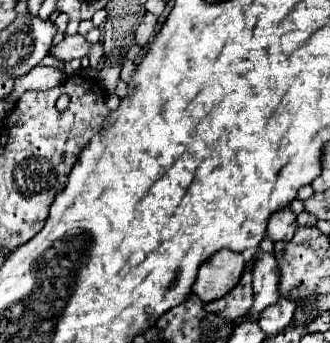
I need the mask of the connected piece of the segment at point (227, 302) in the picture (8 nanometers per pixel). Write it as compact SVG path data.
M247 264L241 282L223 298L205 304L205 310L225 318L227 322L237 322L237 318L243 318L253 306L253 286L251 286L251 268Z

